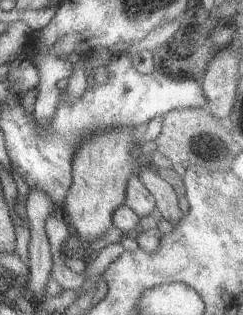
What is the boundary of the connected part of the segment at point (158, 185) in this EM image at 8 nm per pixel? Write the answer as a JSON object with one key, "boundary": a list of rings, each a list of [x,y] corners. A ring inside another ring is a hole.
{"boundary":[[[139,166],[139,170],[137,175],[155,199],[155,212],[160,215],[161,220],[165,219],[167,222],[177,226],[184,217],[183,212],[179,209],[178,194],[175,193],[171,184],[167,183],[162,177],[159,177],[155,168]]]}

